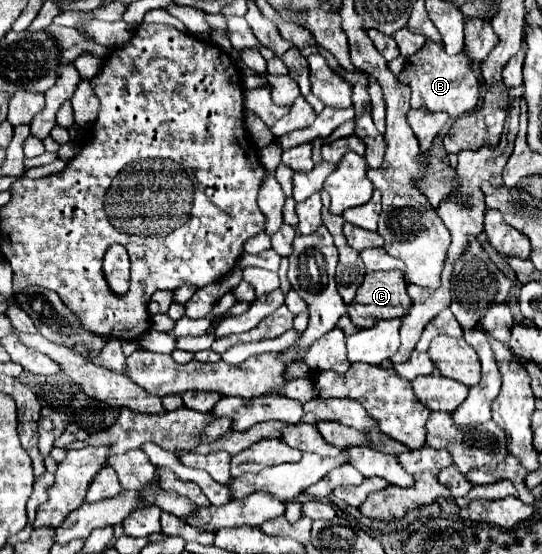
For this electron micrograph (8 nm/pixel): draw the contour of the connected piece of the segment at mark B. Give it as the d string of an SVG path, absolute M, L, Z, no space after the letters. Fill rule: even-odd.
M427 42L415 56L409 56L397 78L401 84L407 84L411 88L413 110L427 108L429 112L447 112L451 118L457 118L475 110L479 102L479 80L471 64L467 64L461 54L449 56L443 46L437 46L433 42Z

